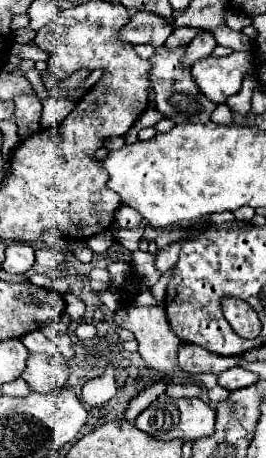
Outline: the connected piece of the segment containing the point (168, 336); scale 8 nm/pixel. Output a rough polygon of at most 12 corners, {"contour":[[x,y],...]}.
{"contour":[[122,307],[116,325],[138,341],[138,353],[164,375],[178,367],[180,339],[162,307]]}

